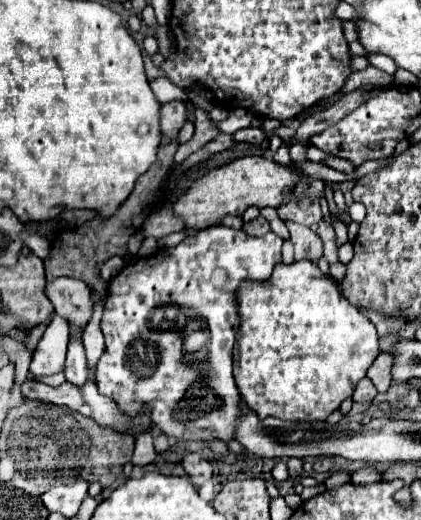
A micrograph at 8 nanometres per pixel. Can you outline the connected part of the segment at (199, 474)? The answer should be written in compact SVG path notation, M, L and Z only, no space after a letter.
M188 453L182 459L182 467L184 467L184 471L190 477L190 481L196 487L200 487L204 481L208 481L212 477L212 465L210 465L210 461L202 459L198 453Z

